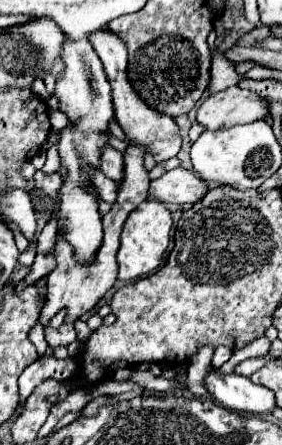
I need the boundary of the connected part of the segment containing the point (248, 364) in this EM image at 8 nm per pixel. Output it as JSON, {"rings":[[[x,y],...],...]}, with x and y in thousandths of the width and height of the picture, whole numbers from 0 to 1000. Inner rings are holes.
{"rings":[[[869,807],[833,825],[833,838],[862,843],[862,847],[890,847],[904,834],[918,834],[933,825],[933,816],[940,816],[933,807]]]}

